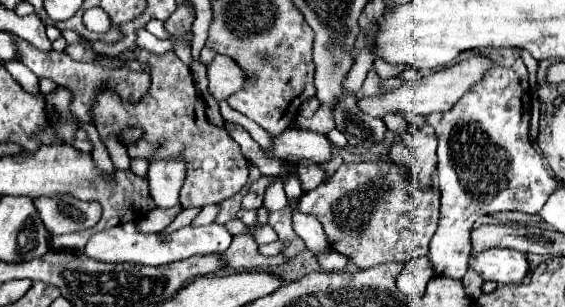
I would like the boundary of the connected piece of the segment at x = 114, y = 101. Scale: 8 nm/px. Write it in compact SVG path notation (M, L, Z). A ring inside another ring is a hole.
M74 43L74 45L66 45L64 53L70 55L74 61L100 65L104 69L122 69L128 61L138 61L148 67L150 89L136 105L124 103L120 95L112 89L98 91L92 109L92 125L98 129L102 139L108 137L108 133L120 133L120 129L124 129L126 125L142 127L144 137L136 145L128 147L128 155L132 159L140 157L146 159L148 163L158 159L184 161L186 181L184 187L180 189L182 209L220 203L232 197L234 193L238 193L246 185L248 167L244 165L244 155L240 153L240 147L236 147L234 139L230 139L230 135L222 127L208 123L206 105L198 97L198 91L194 87L194 77L188 65L184 65L172 51L156 55L144 49L134 49L134 51L124 51L116 57L106 57L106 55L96 55L88 43ZM202 161L206 161L206 167L202 167Z

